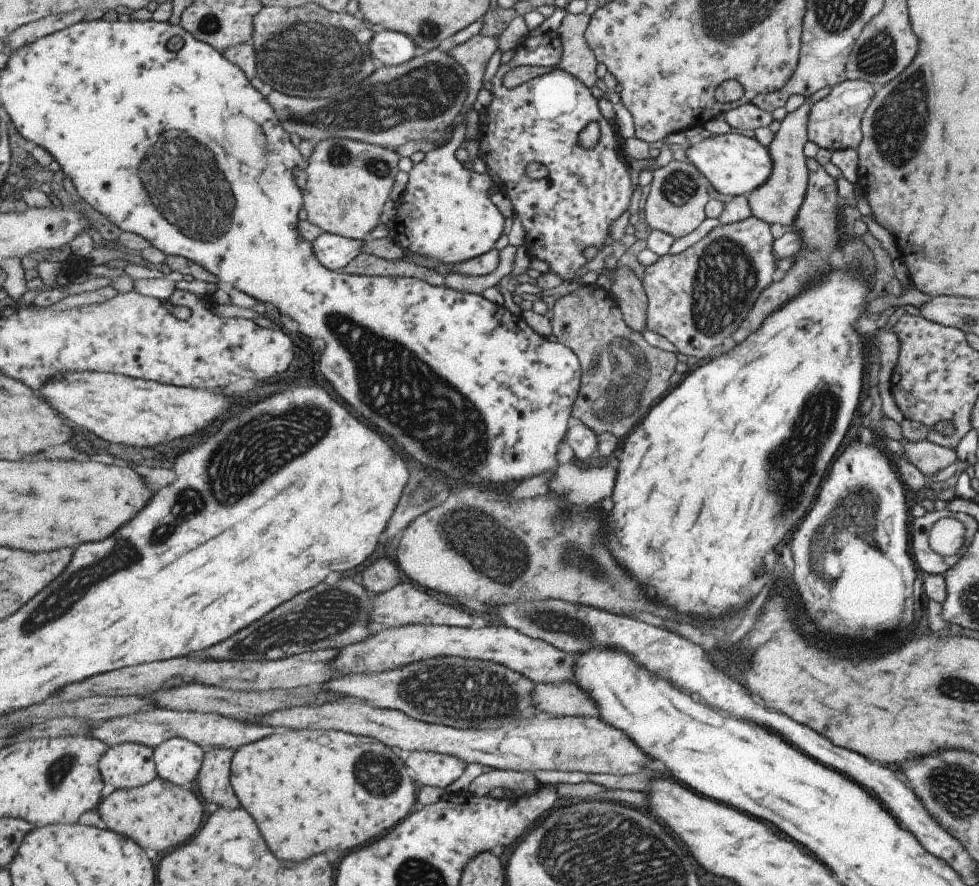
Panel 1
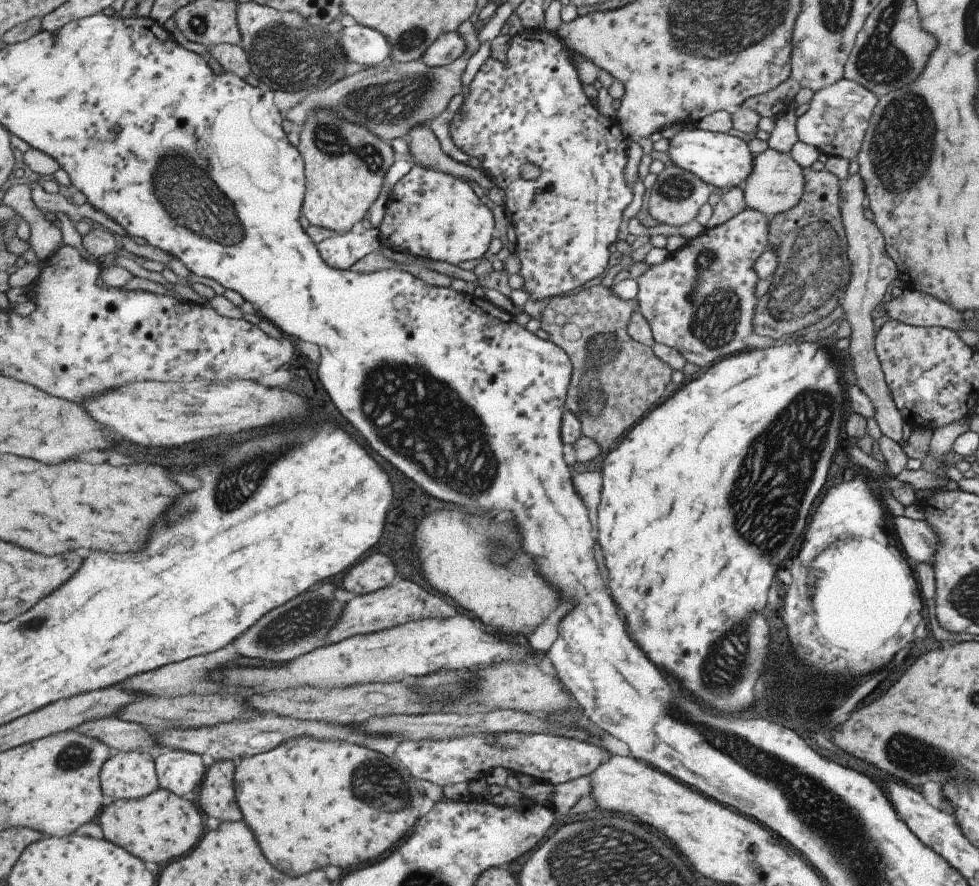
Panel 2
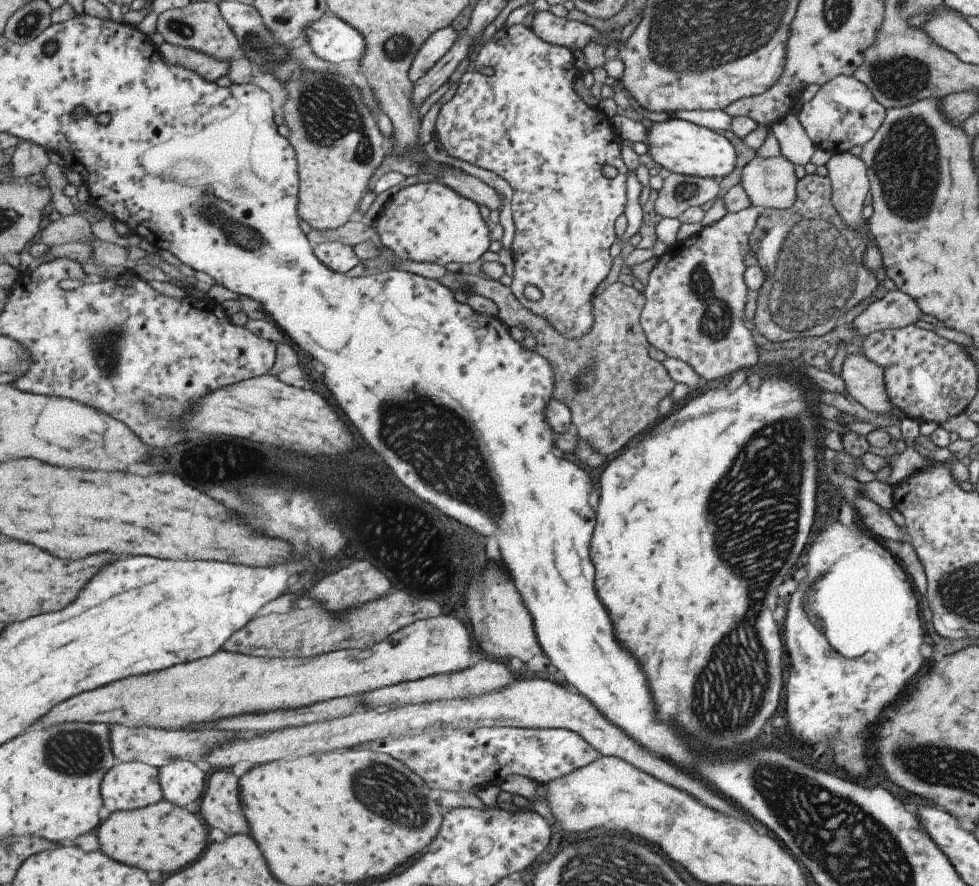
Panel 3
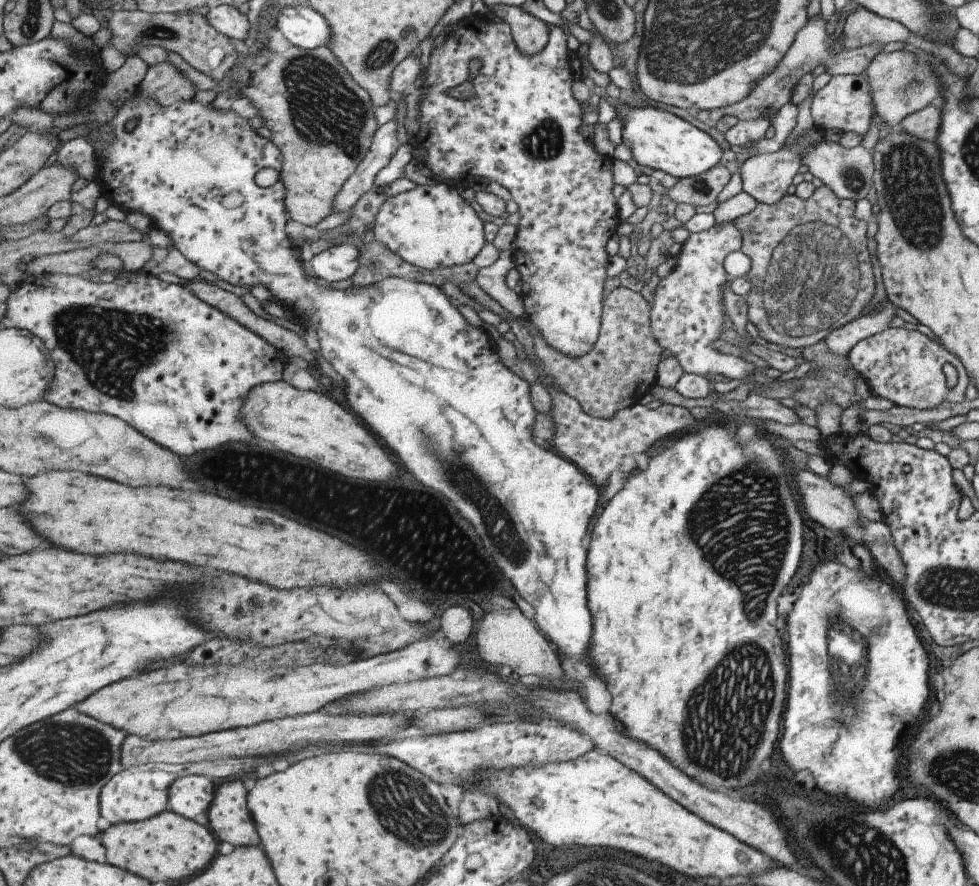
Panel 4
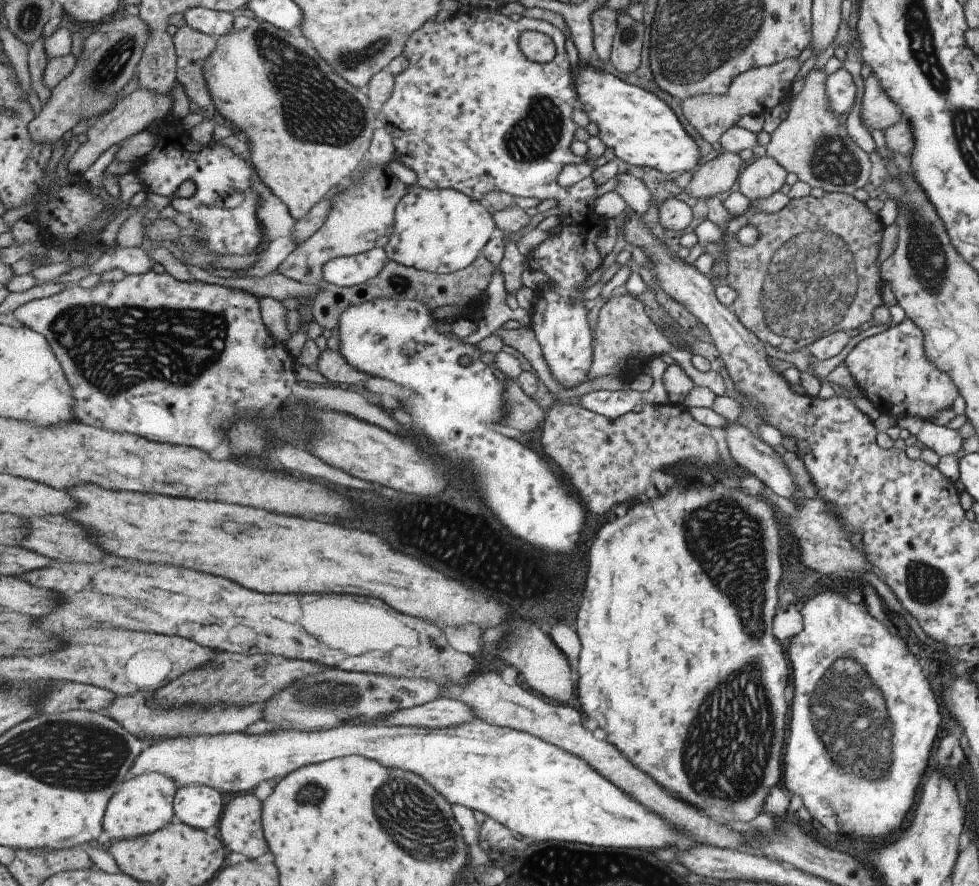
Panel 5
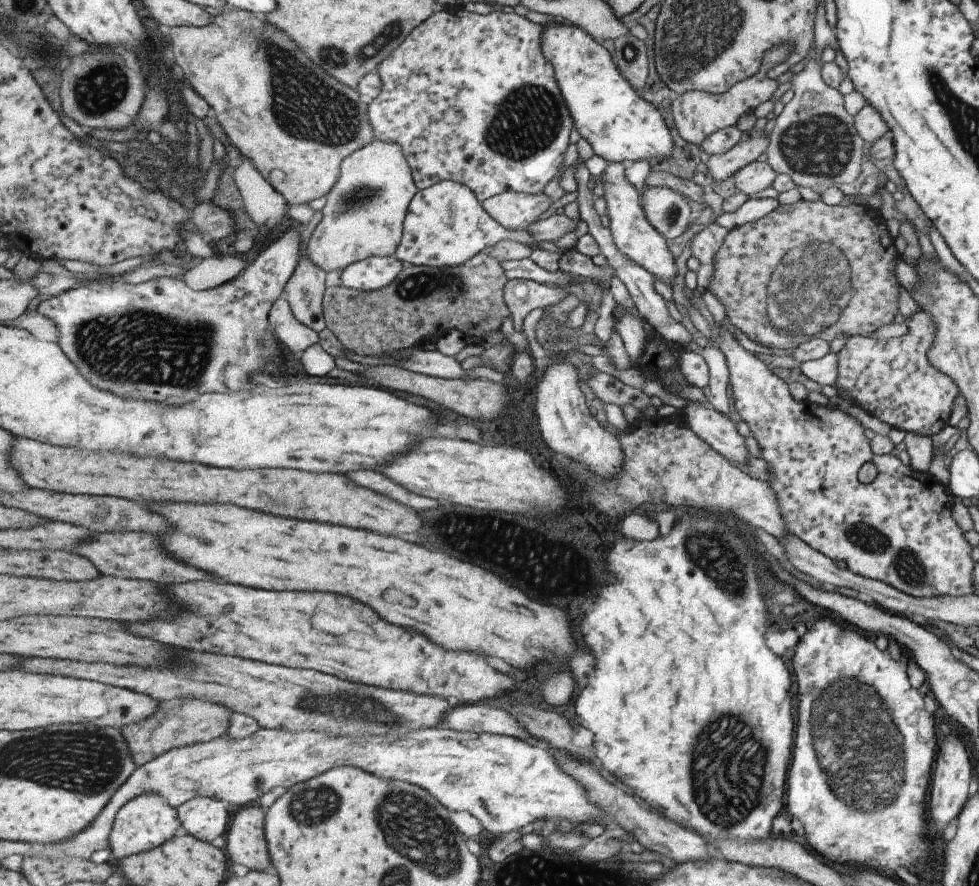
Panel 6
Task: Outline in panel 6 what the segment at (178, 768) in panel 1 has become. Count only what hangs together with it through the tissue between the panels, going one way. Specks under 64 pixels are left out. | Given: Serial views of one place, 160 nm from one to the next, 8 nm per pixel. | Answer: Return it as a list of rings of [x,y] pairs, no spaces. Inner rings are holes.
[[[197,797],[178,808],[182,832],[211,843],[227,832],[231,814],[223,802],[213,797]]]

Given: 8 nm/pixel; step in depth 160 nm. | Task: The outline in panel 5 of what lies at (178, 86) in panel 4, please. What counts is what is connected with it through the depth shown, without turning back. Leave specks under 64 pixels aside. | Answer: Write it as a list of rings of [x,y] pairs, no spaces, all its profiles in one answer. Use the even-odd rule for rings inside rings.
[[[145,89],[136,90],[129,93],[123,100],[120,100],[116,106],[108,113],[101,115],[95,120],[94,125],[91,128],[85,130],[87,134],[87,142],[81,144],[77,149],[77,152],[72,156],[68,163],[69,174],[73,174],[74,177],[79,177],[83,172],[89,170],[89,166],[95,164],[95,160],[107,150],[111,148],[113,144],[119,144],[121,140],[137,134],[142,130],[147,130],[148,126],[157,119],[166,118],[171,110],[171,100],[169,96],[161,95],[160,93],[154,93]]]

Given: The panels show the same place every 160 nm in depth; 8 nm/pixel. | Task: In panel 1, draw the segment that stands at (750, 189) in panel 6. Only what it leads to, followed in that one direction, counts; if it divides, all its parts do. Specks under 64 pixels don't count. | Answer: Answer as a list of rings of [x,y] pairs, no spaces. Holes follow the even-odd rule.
[[[805,97],[805,102],[803,102],[799,108],[795,108],[793,112],[787,112],[783,120],[781,120],[779,129],[775,132],[773,140],[771,140],[766,147],[767,152],[769,152],[769,158],[771,158],[771,162],[773,162],[771,174],[769,174],[769,178],[761,184],[761,187],[746,195],[751,215],[755,216],[757,220],[763,220],[767,225],[777,223],[782,226],[793,226],[793,220],[795,220],[795,216],[797,216],[797,212],[801,208],[807,190],[808,172],[805,166],[803,146],[805,142],[807,142],[807,114],[809,114],[809,110],[811,110],[811,106],[813,106],[813,103],[811,104],[807,101],[808,98]]]

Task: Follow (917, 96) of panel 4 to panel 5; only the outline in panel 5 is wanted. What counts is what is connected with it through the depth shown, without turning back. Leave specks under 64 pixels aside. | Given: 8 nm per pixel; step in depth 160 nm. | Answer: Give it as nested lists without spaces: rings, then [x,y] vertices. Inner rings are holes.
[[[871,73],[863,83],[861,94],[860,121],[867,130],[884,131],[897,124],[902,118],[902,112],[878,86],[876,76]]]

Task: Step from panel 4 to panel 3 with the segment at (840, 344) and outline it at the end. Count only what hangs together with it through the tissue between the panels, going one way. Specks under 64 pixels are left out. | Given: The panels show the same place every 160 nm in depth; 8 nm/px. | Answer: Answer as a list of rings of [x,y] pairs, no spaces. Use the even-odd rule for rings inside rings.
[[[897,290],[886,294],[855,315],[850,327],[855,334],[867,336],[872,332],[913,324],[920,314],[915,301]]]

